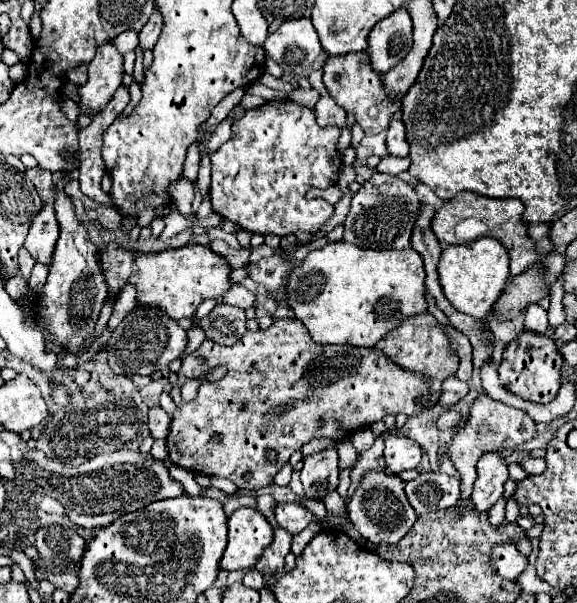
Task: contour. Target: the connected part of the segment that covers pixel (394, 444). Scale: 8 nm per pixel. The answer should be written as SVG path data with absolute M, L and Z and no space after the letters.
M387 435L385 437L385 461L387 469L391 473L401 473L405 469L415 469L421 461L421 445L415 439L399 437L399 435Z

